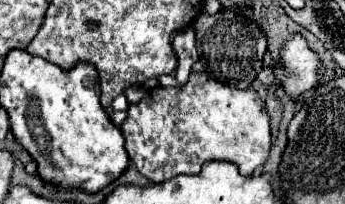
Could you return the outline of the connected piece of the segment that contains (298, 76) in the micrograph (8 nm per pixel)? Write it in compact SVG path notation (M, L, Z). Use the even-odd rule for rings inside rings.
M294 35L286 41L282 59L274 67L284 97L294 103L302 101L304 95L318 87L320 71L324 71L324 63L320 63L318 55L308 47L308 41L302 35ZM312 61L318 61L318 65L312 65Z

